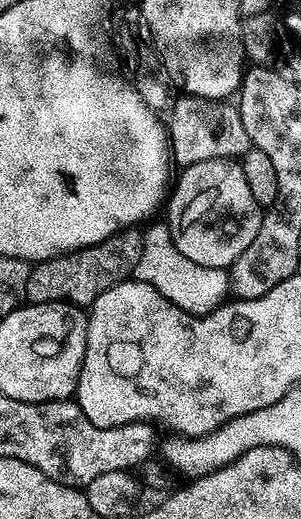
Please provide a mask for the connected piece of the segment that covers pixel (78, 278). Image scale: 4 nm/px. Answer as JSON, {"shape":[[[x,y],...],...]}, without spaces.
{"shape":[[[130,228],[94,246],[36,263],[27,276],[25,298],[30,303],[69,302],[82,308],[92,307],[93,301],[103,296],[107,288],[133,278],[133,270],[139,264],[142,237],[140,229]]]}

